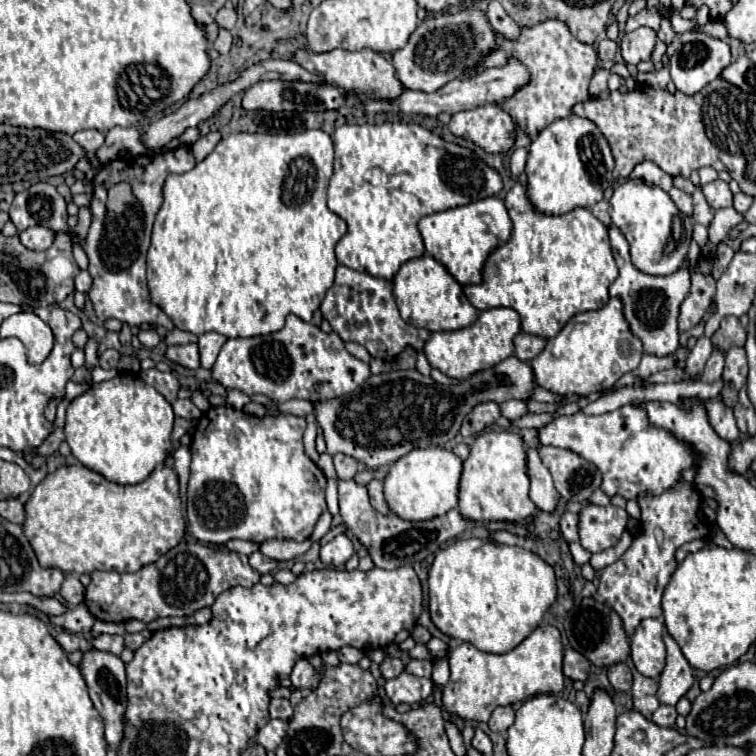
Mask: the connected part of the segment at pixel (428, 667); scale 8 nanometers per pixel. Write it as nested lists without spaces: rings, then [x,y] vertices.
[[[410,661],[406,665],[406,671],[418,677],[430,677],[432,675],[432,663],[430,661]]]

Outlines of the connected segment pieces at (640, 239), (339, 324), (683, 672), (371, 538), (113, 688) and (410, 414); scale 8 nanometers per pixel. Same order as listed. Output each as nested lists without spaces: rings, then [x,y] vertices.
[[[628,179],[610,197],[612,223],[630,243],[632,263],[648,275],[672,275],[684,267],[692,241],[692,217],[682,213],[666,191],[642,179]]]
[[[344,265],[336,269],[336,281],[330,287],[330,291],[326,291],[320,311],[322,317],[332,325],[332,331],[336,331],[344,343],[360,343],[372,357],[384,359],[388,363],[396,361],[396,357],[406,347],[412,347],[416,351],[424,349],[426,341],[432,335],[430,331],[418,329],[400,317],[400,311],[392,295],[392,281],[378,279],[368,273],[358,273]]]
[[[664,633],[664,643],[666,643],[668,657],[666,657],[666,667],[664,667],[660,681],[658,681],[660,689],[658,689],[656,697],[664,705],[676,705],[678,699],[684,697],[686,691],[692,687],[694,673],[670,633]]]
[[[354,479],[340,481],[338,495],[340,495],[340,515],[342,515],[344,523],[360,539],[360,543],[368,547],[374,565],[382,567],[382,569],[396,569],[402,565],[412,565],[416,561],[422,561],[430,553],[434,553],[442,543],[446,543],[448,539],[454,539],[462,531],[466,531],[466,527],[478,525],[478,523],[462,517],[462,513],[458,509],[450,509],[446,515],[430,519],[430,521],[420,521],[420,523],[398,521],[398,517],[394,517],[394,515],[378,513],[370,505],[366,485],[358,485]]]
[[[88,651],[84,653],[84,659],[80,663],[80,671],[88,683],[90,689],[90,699],[98,713],[104,719],[106,725],[106,745],[110,751],[118,751],[122,745],[122,735],[124,735],[124,713],[126,713],[126,703],[128,703],[128,693],[126,693],[126,673],[124,673],[124,663],[120,657],[104,653],[104,651]]]
[[[508,357],[508,359],[500,361],[498,365],[494,365],[492,369],[486,369],[486,371],[480,371],[480,373],[472,375],[470,379],[462,381],[460,385],[440,385],[440,383],[436,383],[432,377],[424,377],[424,375],[420,375],[418,371],[392,371],[390,375],[372,375],[372,377],[370,377],[364,385],[360,385],[360,387],[358,387],[354,393],[350,393],[350,395],[342,395],[342,397],[336,397],[336,399],[330,399],[330,401],[320,401],[320,403],[316,403],[316,405],[314,405],[314,417],[316,417],[318,425],[320,425],[320,427],[322,427],[322,431],[324,431],[324,439],[326,439],[326,445],[328,445],[326,453],[328,453],[330,457],[334,457],[336,453],[344,453],[344,455],[354,457],[356,461],[366,463],[366,467],[370,467],[370,469],[378,469],[378,467],[388,467],[388,465],[396,463],[402,455],[410,453],[412,449],[418,449],[418,447],[436,447],[436,445],[446,445],[448,441],[452,441],[452,439],[458,435],[458,429],[460,429],[462,419],[464,419],[470,411],[472,411],[472,407],[474,407],[474,405],[484,403],[484,401],[504,403],[504,401],[508,401],[508,399],[526,399],[526,397],[530,397],[530,395],[532,395],[532,389],[534,389],[534,387],[536,387],[536,385],[534,385],[534,375],[532,375],[530,365],[528,365],[528,363],[522,363],[518,357]]]

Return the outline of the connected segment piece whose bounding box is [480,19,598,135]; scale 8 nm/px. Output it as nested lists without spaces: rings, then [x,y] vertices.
[[[550,19],[536,27],[522,29],[516,43],[506,41],[500,35],[496,37],[496,41],[498,41],[500,49],[490,53],[486,57],[486,61],[480,65],[480,69],[500,67],[506,63],[508,55],[514,55],[516,59],[526,63],[526,67],[530,69],[530,75],[532,75],[530,83],[526,87],[522,87],[514,97],[506,99],[502,103],[502,109],[508,111],[512,115],[512,119],[518,123],[518,127],[526,129],[526,133],[536,135],[540,129],[550,125],[554,119],[568,117],[576,103],[586,101],[590,97],[588,83],[596,71],[598,55],[592,49],[592,45],[586,45],[586,43],[580,43],[578,39],[574,39],[562,21]]]

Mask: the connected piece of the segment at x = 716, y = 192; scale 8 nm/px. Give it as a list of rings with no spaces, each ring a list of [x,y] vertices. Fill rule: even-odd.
[[[716,179],[716,181],[710,181],[706,185],[700,185],[700,189],[702,189],[702,193],[712,209],[732,207],[732,193],[730,193],[726,181]]]

